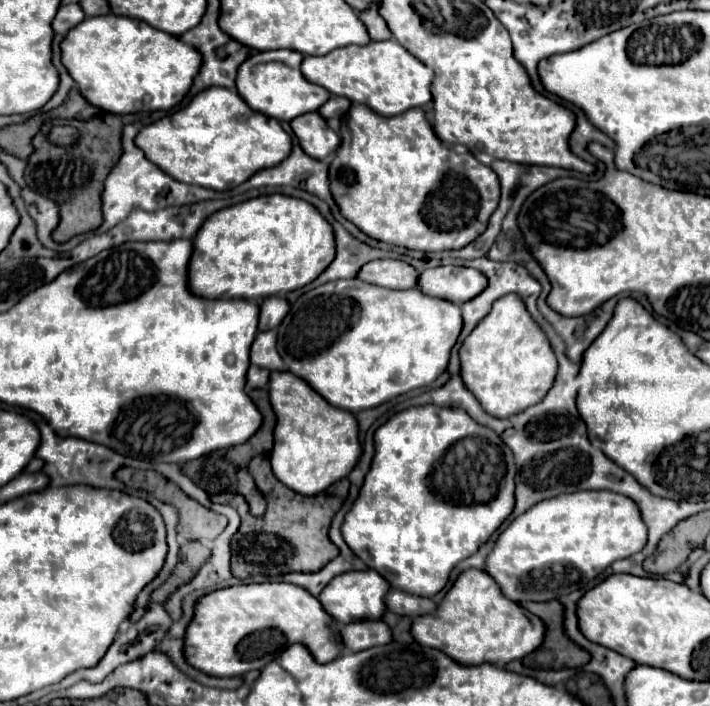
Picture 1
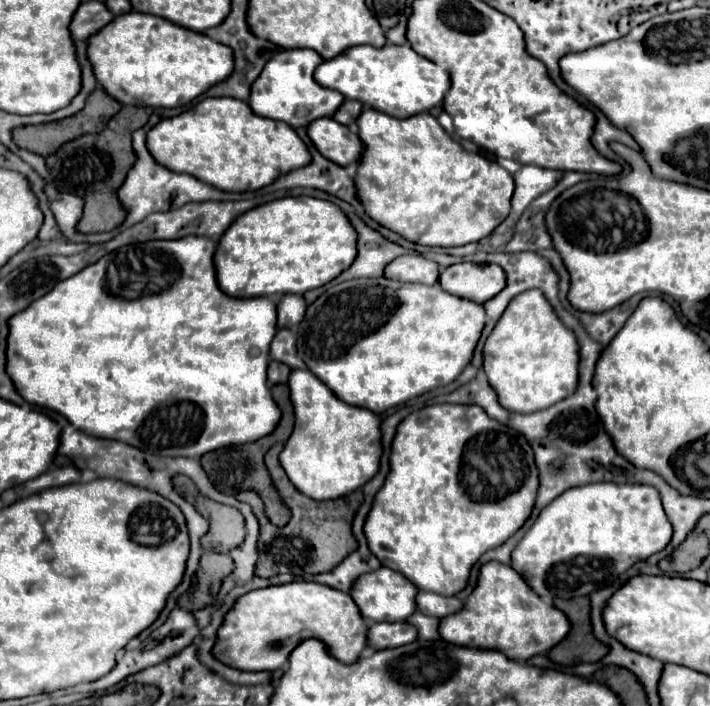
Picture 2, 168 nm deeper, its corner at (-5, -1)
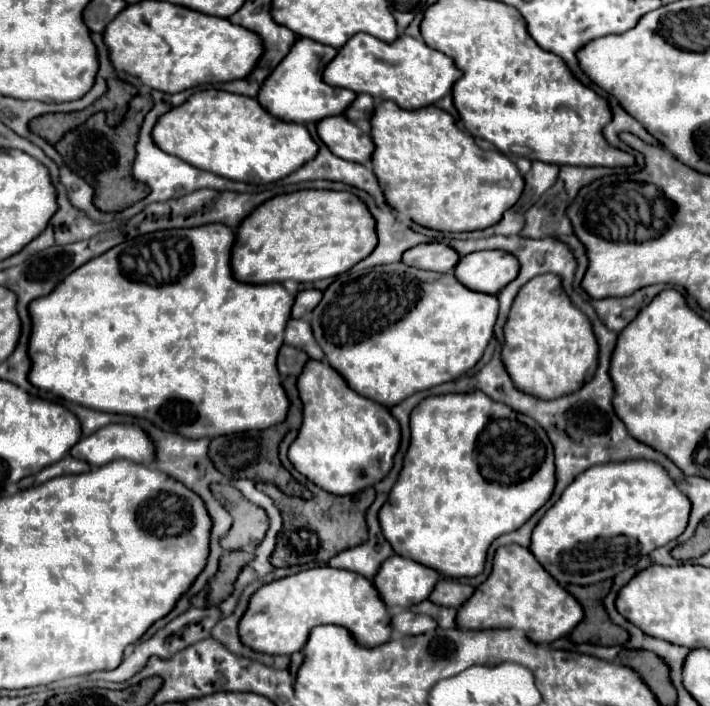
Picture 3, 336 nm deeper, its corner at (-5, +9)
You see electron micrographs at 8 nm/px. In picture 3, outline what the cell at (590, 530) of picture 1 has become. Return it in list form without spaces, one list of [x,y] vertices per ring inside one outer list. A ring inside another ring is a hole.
[[[627,460],[591,466],[589,470],[579,474],[579,478],[571,482],[571,486],[567,486],[559,502],[555,502],[537,522],[531,534],[529,550],[563,588],[569,584],[589,586],[613,578],[621,570],[633,566],[641,556],[675,540],[687,526],[689,510],[689,500],[679,492],[667,472],[655,462]]]

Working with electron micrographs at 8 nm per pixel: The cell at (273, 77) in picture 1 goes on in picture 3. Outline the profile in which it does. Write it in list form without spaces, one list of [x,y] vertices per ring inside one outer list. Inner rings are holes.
[[[299,38],[289,54],[277,64],[277,68],[267,76],[263,82],[257,100],[259,104],[273,116],[285,120],[285,122],[319,122],[321,118],[327,116],[337,116],[343,114],[343,110],[355,100],[355,92],[345,90],[345,88],[335,88],[323,82],[323,70],[335,58],[337,50],[319,42],[313,42],[309,38]]]

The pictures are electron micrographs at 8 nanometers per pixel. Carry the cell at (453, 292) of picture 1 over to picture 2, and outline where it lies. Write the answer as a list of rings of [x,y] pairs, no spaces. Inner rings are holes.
[[[461,262],[441,272],[439,284],[455,296],[485,304],[507,286],[507,276],[499,264]]]

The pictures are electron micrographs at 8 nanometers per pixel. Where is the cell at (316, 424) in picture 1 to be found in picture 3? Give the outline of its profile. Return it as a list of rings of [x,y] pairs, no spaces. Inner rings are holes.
[[[309,360],[307,366],[303,366],[303,374],[297,380],[297,390],[303,402],[303,424],[299,428],[295,442],[289,446],[287,452],[295,470],[307,476],[313,484],[317,484],[325,492],[339,496],[361,492],[363,488],[383,480],[393,466],[393,456],[401,440],[399,424],[391,416],[389,408],[353,392],[347,386],[347,382],[327,362],[319,362],[319,360]]]

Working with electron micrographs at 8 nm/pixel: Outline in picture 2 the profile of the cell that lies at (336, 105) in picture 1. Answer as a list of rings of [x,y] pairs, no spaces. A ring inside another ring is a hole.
[[[345,100],[343,108],[339,108],[339,112],[335,112],[333,120],[337,120],[339,124],[349,126],[351,122],[355,122],[355,120],[357,120],[357,116],[361,114],[361,110],[363,110],[363,104],[361,104],[361,102],[355,102],[355,100]]]

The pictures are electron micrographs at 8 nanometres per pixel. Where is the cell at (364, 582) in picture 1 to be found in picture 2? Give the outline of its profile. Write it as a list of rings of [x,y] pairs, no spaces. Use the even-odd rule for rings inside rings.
[[[381,566],[375,572],[367,572],[363,576],[359,576],[359,580],[355,582],[355,588],[351,590],[353,600],[357,602],[363,618],[373,624],[373,622],[399,622],[399,620],[407,620],[415,610],[417,610],[417,586],[407,580],[403,574]]]

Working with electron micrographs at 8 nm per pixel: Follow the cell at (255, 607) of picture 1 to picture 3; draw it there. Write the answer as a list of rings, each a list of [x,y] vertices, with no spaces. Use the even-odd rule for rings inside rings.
[[[323,566],[261,586],[251,596],[247,610],[239,620],[239,638],[255,652],[269,656],[289,656],[303,648],[311,628],[335,624],[347,628],[361,646],[373,648],[393,636],[389,620],[391,614],[375,592],[371,580],[355,572]]]

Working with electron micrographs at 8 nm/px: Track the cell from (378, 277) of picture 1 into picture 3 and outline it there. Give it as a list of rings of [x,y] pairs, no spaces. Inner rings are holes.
[[[433,242],[433,244],[419,244],[409,248],[403,254],[403,264],[415,266],[421,270],[435,270],[435,272],[451,272],[459,262],[459,254],[449,248],[447,244]]]

